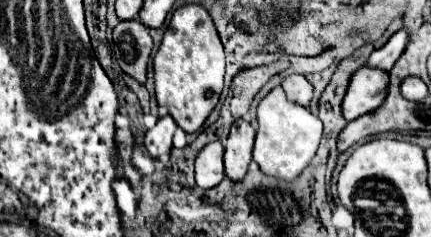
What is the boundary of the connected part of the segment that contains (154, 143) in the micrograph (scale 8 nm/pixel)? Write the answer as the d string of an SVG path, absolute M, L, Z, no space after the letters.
M166 115L166 117L160 117L158 123L146 133L144 137L144 145L148 149L148 153L158 159L162 153L170 153L172 149L172 137L174 137L174 131L178 129L176 121Z

